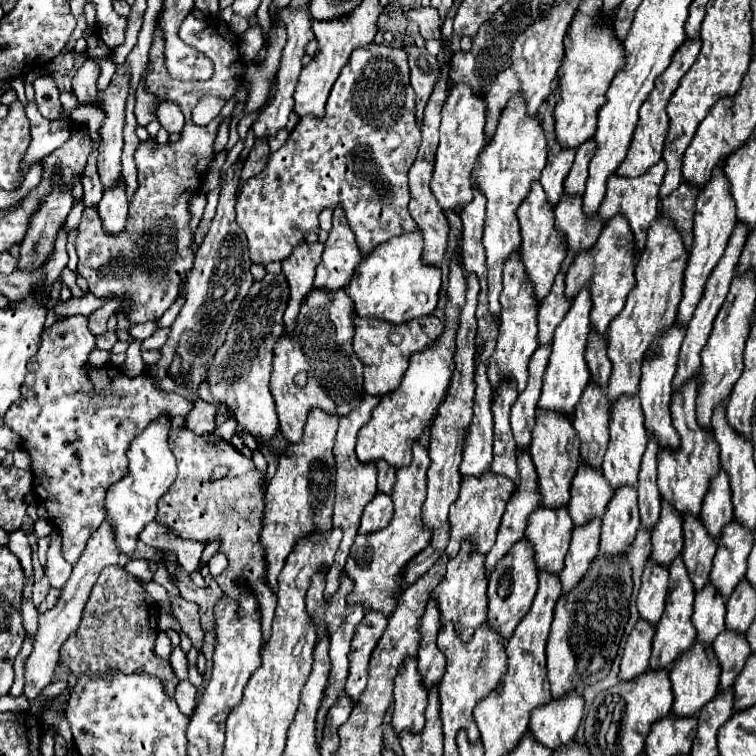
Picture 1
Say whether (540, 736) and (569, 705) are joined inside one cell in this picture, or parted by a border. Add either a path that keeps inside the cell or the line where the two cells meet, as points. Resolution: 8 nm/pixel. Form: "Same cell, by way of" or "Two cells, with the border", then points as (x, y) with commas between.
Same cell, by way of (564, 726)

